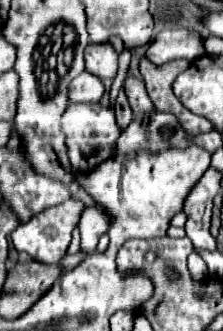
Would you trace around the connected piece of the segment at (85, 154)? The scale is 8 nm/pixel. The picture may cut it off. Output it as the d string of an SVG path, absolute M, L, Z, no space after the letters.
M70 104L66 112L60 118L62 122L62 132L66 134L66 146L68 146L68 156L76 172L88 174L96 170L102 162L114 156L116 150L116 140L122 134L116 122L116 114L112 106L102 106L102 104Z

